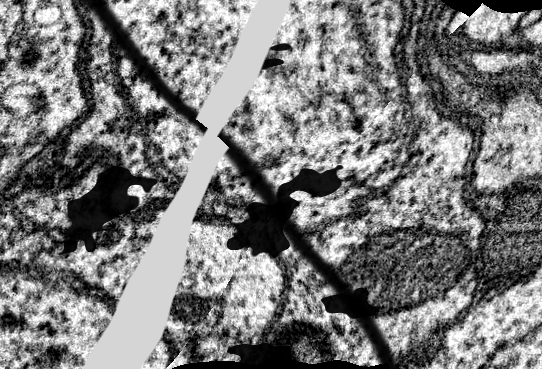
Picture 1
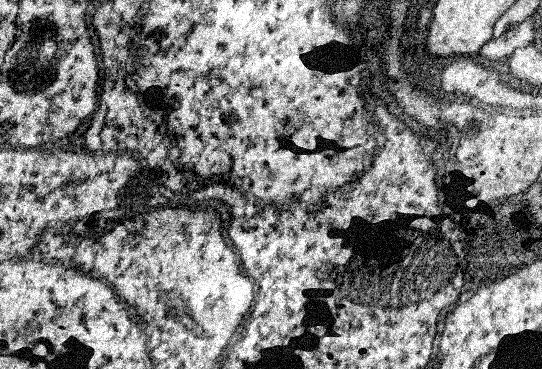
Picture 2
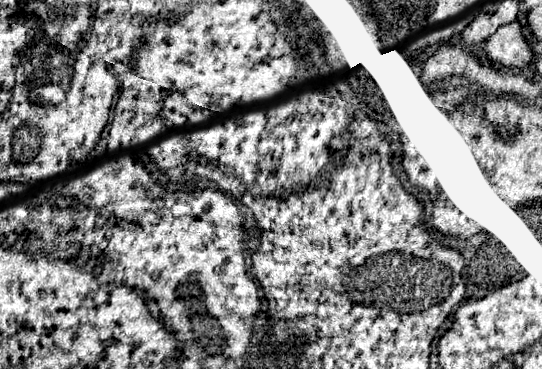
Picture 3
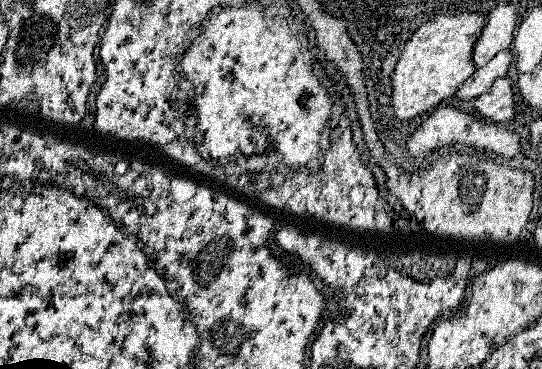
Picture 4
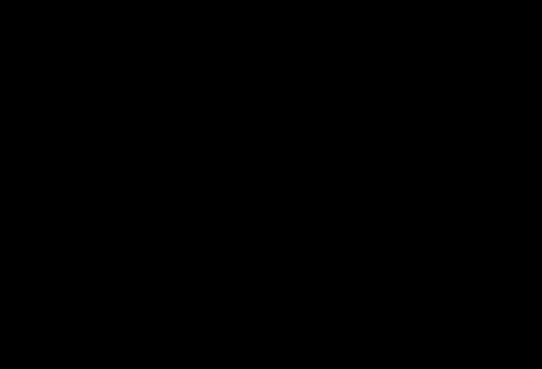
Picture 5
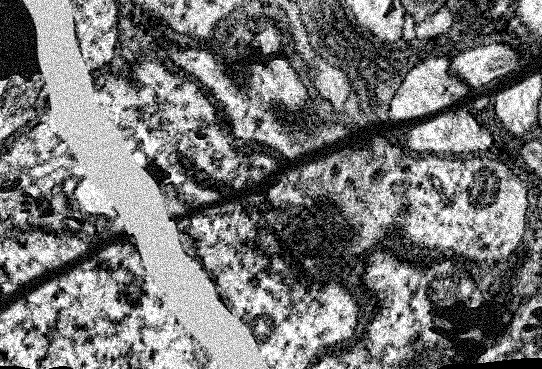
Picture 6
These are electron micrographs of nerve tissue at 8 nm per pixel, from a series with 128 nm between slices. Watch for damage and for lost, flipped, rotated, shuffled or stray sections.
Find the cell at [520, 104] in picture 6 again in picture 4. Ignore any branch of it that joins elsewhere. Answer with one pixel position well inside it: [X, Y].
[539, 91]

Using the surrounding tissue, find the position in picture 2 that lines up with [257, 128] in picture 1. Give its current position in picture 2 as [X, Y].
[266, 99]

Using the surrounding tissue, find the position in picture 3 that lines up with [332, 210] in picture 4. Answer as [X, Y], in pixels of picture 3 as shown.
[328, 193]

